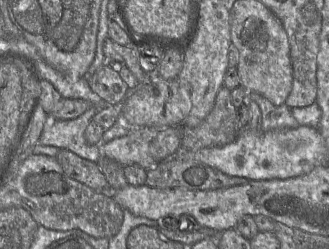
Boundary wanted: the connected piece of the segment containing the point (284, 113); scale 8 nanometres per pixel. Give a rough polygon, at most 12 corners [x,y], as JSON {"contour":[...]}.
{"contour":[[249,93],[262,112],[261,131],[300,126],[286,104]]}

